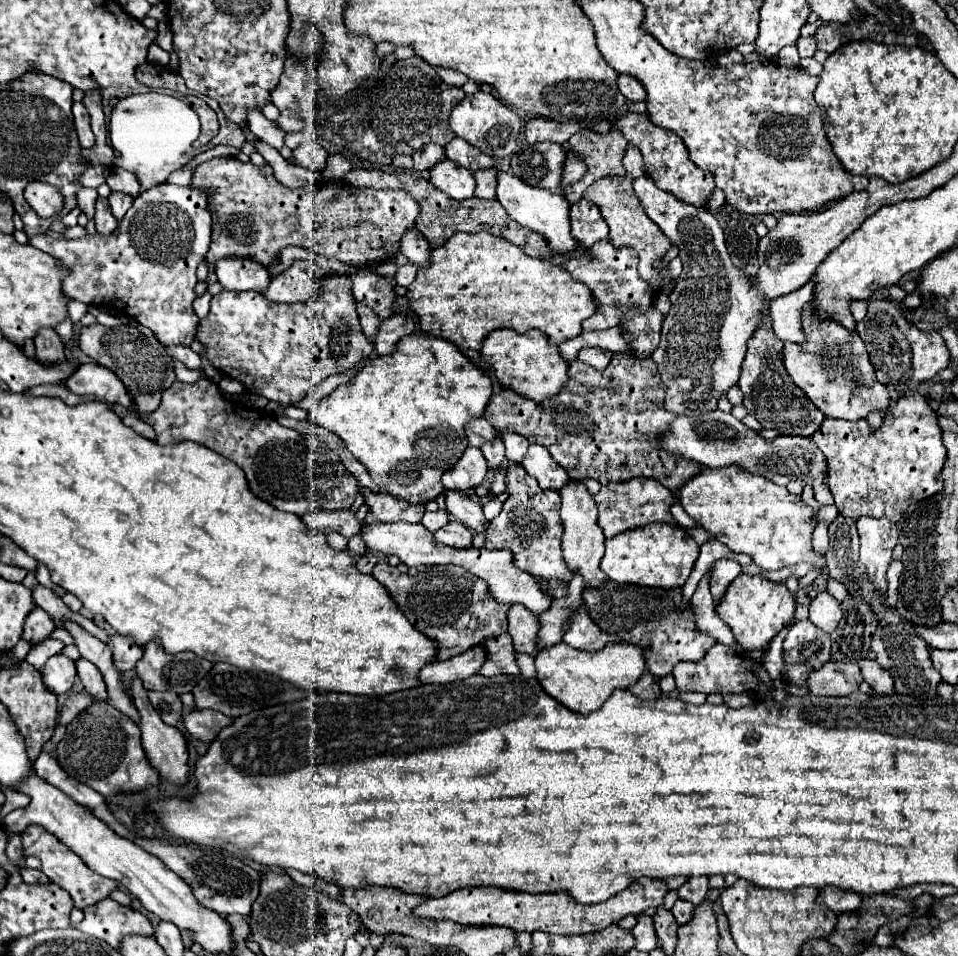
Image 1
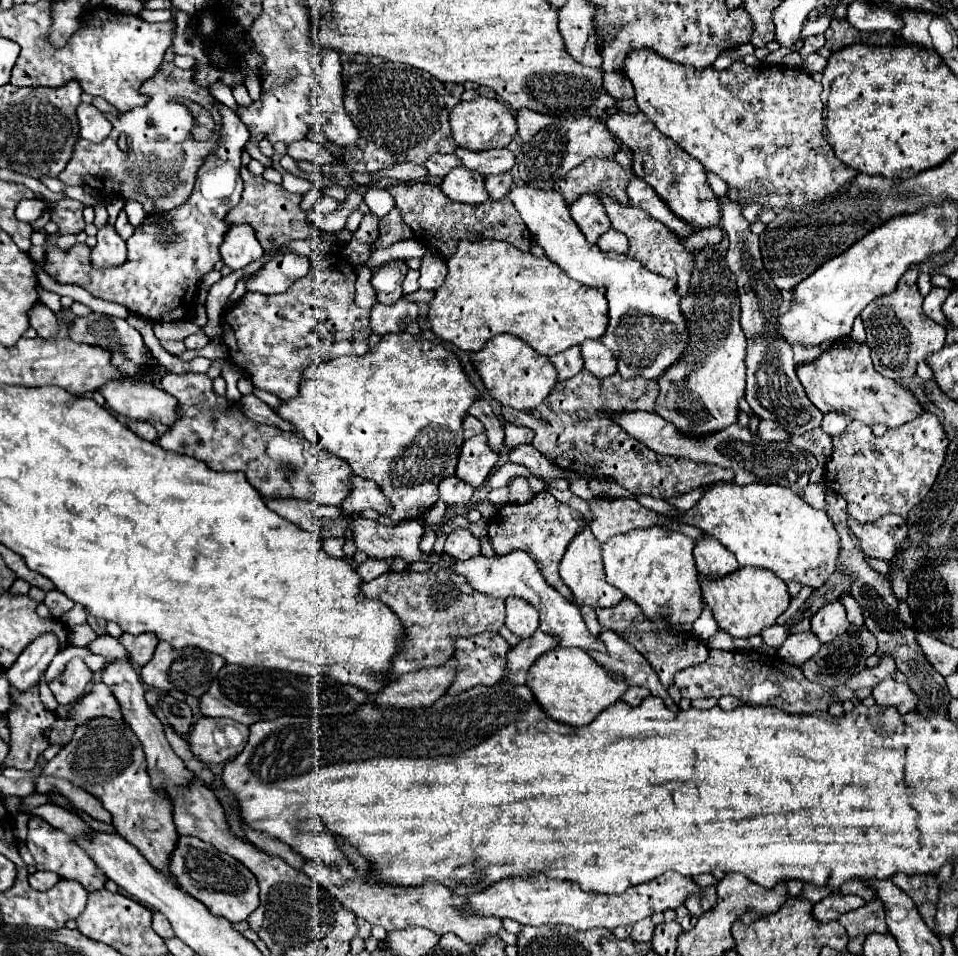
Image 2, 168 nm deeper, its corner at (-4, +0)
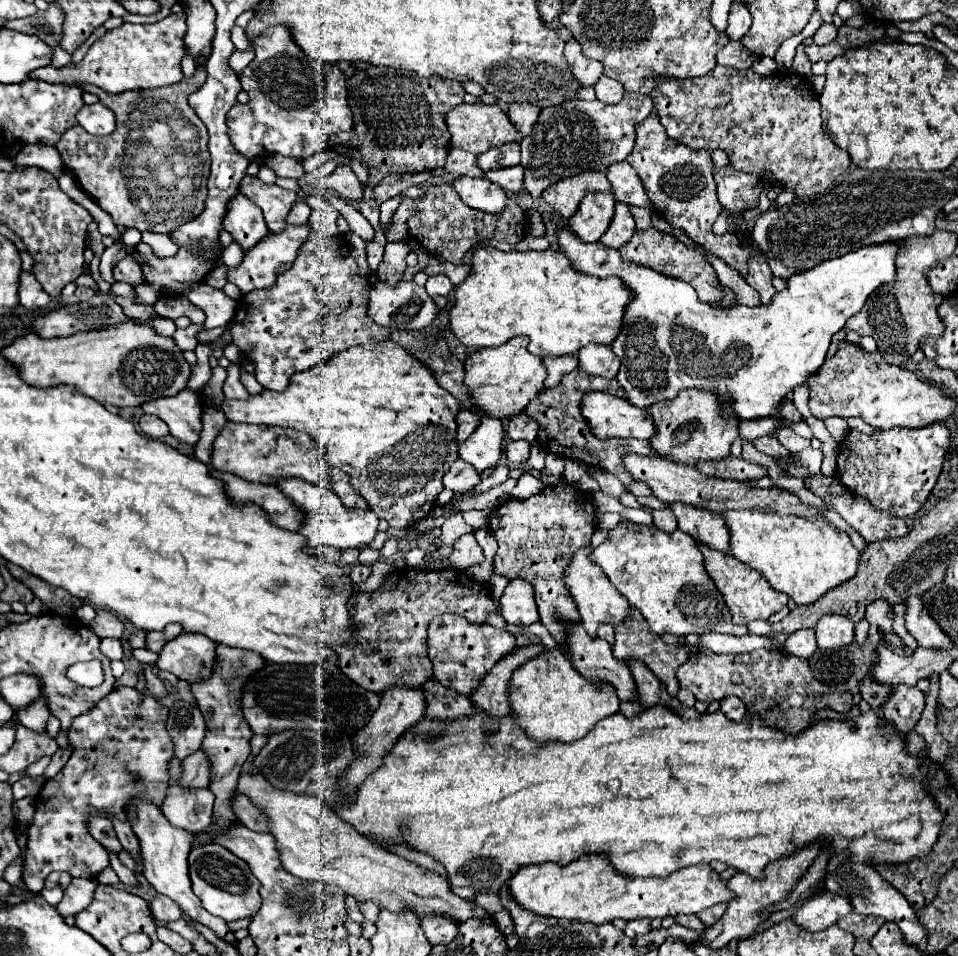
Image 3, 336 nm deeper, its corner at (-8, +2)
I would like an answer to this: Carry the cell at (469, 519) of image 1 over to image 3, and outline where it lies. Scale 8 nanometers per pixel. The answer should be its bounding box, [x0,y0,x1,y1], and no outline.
[444,458,480,492]

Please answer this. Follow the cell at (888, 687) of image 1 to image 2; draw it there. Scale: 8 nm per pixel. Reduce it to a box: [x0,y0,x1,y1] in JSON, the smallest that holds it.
[872,678,918,714]

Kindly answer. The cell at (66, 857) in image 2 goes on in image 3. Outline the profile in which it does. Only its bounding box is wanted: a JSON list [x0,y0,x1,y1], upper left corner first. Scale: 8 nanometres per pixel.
[22,688,174,894]

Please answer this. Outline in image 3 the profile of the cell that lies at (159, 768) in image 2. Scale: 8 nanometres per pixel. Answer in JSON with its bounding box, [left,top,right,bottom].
[162,758,214,834]

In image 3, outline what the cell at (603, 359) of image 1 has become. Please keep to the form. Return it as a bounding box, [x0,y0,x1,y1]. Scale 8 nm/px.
[578,344,618,378]

